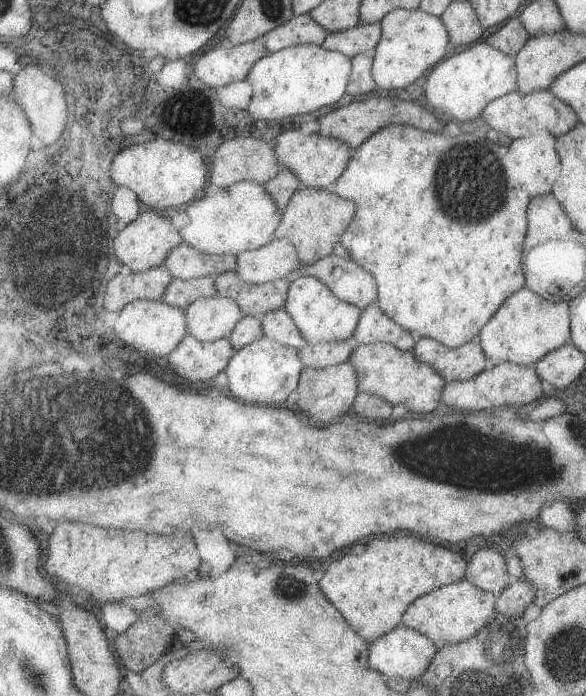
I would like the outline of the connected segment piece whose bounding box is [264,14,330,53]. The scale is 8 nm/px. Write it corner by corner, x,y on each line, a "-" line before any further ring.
310,14
295,15
287,24
264,35
268,49
280,51
297,45
322,45
330,32

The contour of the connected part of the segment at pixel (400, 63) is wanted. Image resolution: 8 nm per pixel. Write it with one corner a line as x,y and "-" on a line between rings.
404,8
394,10
388,15
385,15
381,23
384,32
379,46
377,46
373,53
373,76
377,81
379,89
397,90
407,88
407,86
413,84
415,80
421,78
421,76
425,74
425,70
432,70
436,65
441,63
443,61
443,56
445,56
447,51
452,47
448,25
445,24
442,17
429,14
421,8
417,10

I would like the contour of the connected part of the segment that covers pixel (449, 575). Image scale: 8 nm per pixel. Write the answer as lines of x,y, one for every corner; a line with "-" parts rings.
399,534
399,536
381,536
369,542
363,554
345,554
343,558
331,562
331,568
325,569
320,580
321,590
328,599
336,605
339,612
344,613
349,624
368,642
377,642
381,636
403,625
405,612
409,610
415,600
446,587
455,582
465,580
468,574
469,561
463,554
453,552
443,546
435,546
431,542
423,542
413,534

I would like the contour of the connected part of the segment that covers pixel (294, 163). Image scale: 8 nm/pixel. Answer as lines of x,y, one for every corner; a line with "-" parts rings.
297,129
285,131
278,136
274,148
282,166
296,172
303,187
309,188
333,188
352,159
352,148
347,142
339,138
321,136
319,132
307,135

